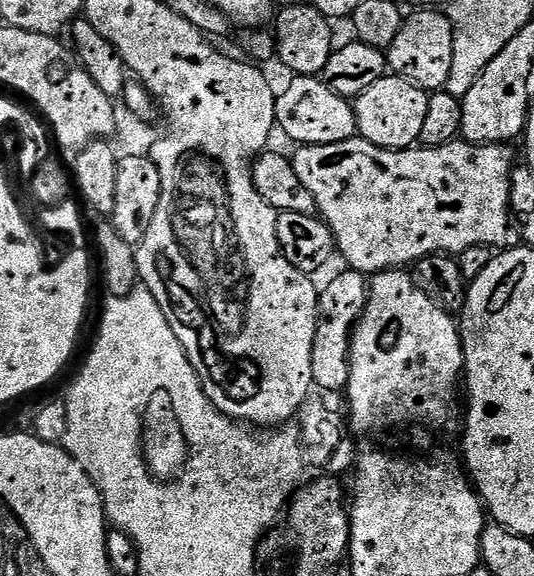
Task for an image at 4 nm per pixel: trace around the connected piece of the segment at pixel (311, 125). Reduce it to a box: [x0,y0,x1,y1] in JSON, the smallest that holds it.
[277,75,357,147]

